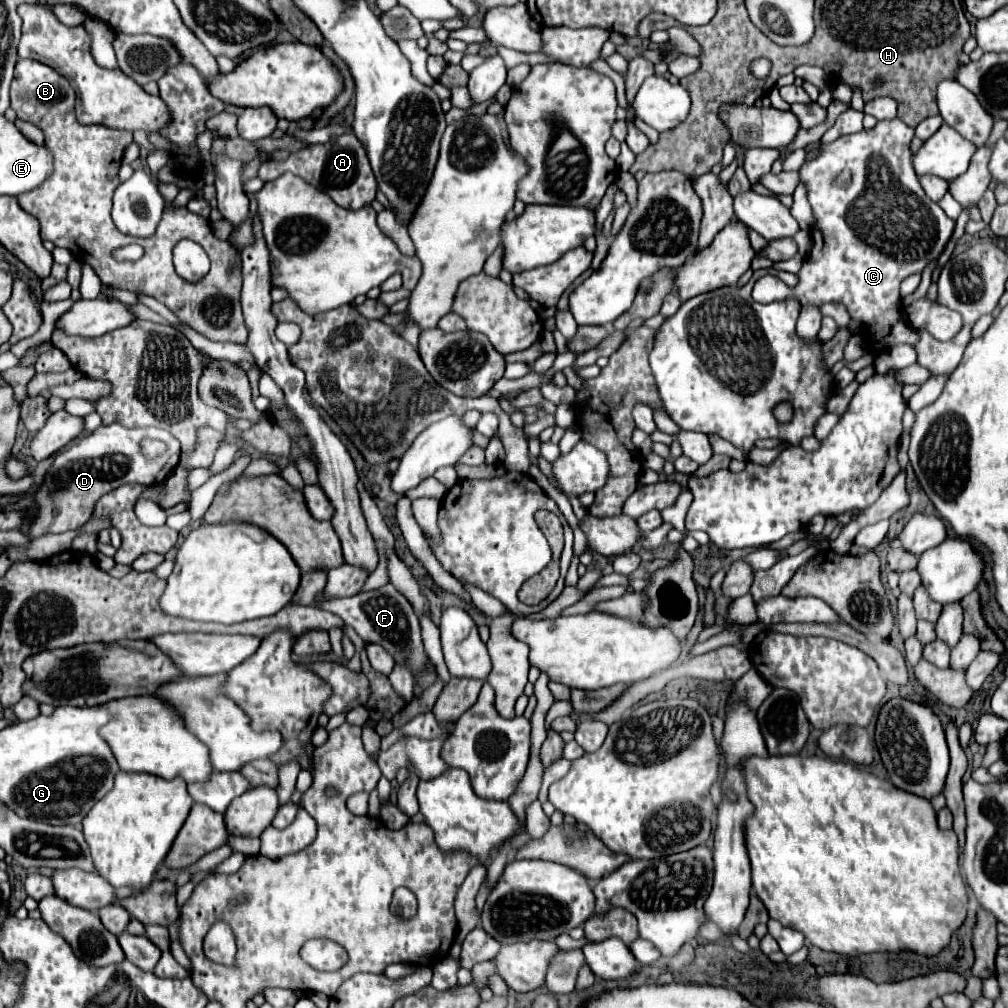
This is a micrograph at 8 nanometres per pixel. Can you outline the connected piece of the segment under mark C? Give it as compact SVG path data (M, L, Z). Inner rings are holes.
M901 119L881 121L869 131L859 131L855 135L843 135L829 145L819 145L821 153L817 159L801 167L801 179L807 183L807 197L815 215L813 229L813 251L805 259L795 289L777 287L771 275L757 279L753 287L753 299L757 303L781 301L783 297L797 297L801 305L823 305L839 301L849 309L849 315L855 321L871 325L871 335L877 343L877 351L891 349L899 343L915 345L917 331L911 329L905 321L903 309L899 305L899 285L911 273L923 273L923 269L935 261L945 245L949 243L955 221L945 215L945 211L927 197L919 177L911 163L911 139L915 129L905 125Z

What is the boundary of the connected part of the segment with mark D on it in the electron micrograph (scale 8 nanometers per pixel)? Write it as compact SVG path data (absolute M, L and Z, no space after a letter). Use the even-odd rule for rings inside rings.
M121 425L99 427L97 431L89 433L73 441L71 445L63 447L55 455L55 463L45 475L41 487L37 487L35 503L37 503L37 519L31 523L27 535L39 537L45 533L65 533L71 529L83 527L95 509L95 503L109 491L125 485L125 483L139 483L139 485L153 485L167 479L173 473L175 465L179 463L179 441L167 435L167 451L157 459L147 459L141 451L141 439L149 437L151 431L145 429L125 429Z

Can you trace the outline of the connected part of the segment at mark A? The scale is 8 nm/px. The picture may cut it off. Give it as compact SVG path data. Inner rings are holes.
M345 123L343 127L347 129L343 135L331 137L327 143L315 143L315 145L303 147L303 149L291 153L287 157L287 161L271 159L271 161L261 163L259 179L263 179L267 183L271 179L281 177L285 171L289 171L289 173L301 177L303 181L311 183L313 187L325 191L337 205L341 205L345 209L359 209L359 207L369 205L375 199L377 181L375 181L375 175L371 171L363 143L357 139L351 125Z

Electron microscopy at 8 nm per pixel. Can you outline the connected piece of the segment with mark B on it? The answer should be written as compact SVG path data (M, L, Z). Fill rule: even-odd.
M19 59L15 65L15 79L11 83L11 107L19 119L37 125L45 135L45 147L53 155L53 173L37 189L17 195L17 203L23 211L33 215L41 227L41 239L53 241L57 247L65 247L77 261L89 263L101 277L103 285L115 289L139 291L155 297L167 305L183 323L211 341L229 341L245 345L247 327L241 313L241 265L229 269L233 261L239 261L229 241L215 239L209 221L197 217L187 207L167 207L157 233L149 239L137 239L119 233L111 221L111 197L119 187L119 165L125 147L133 141L133 135L123 129L111 129L105 125L81 125L75 119L75 91L71 83L55 69L35 61ZM181 239L197 241L211 259L211 271L199 281L189 283L181 279L171 261L171 251ZM137 243L145 249L145 255L131 263L119 263L111 257L115 247Z

